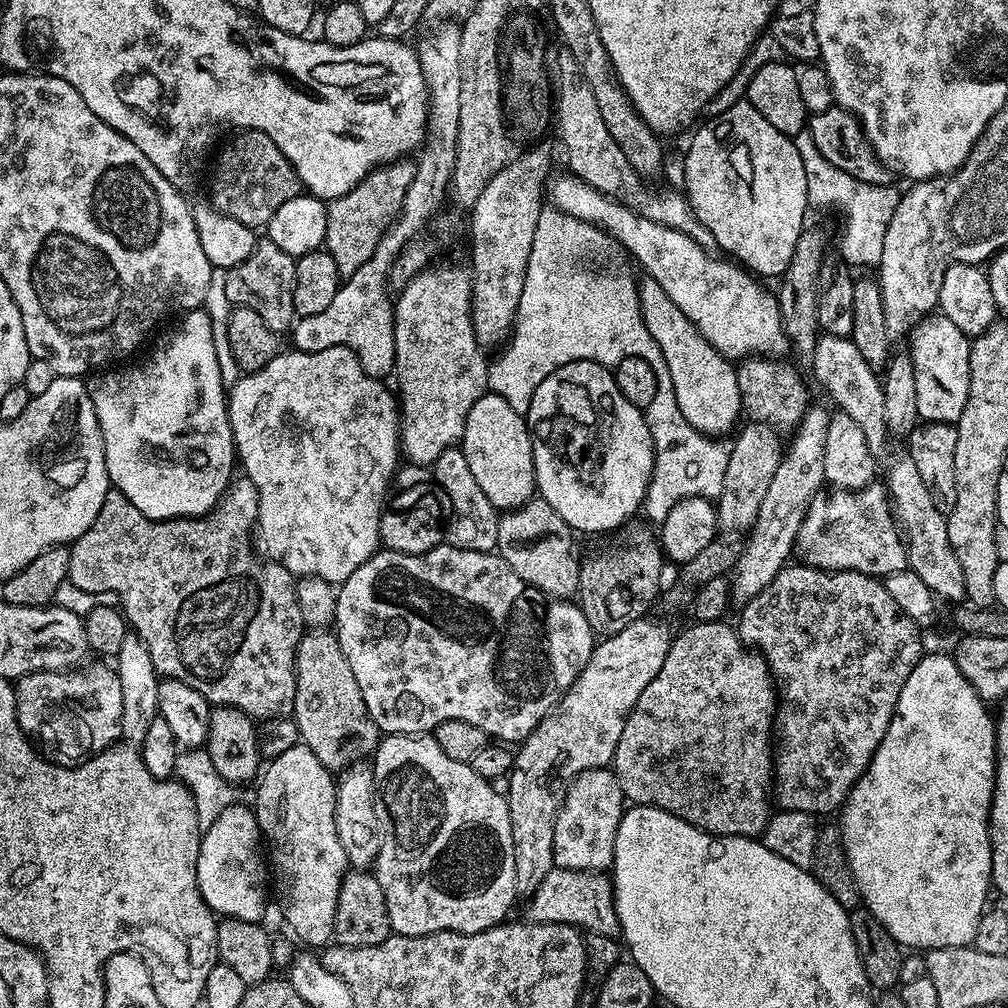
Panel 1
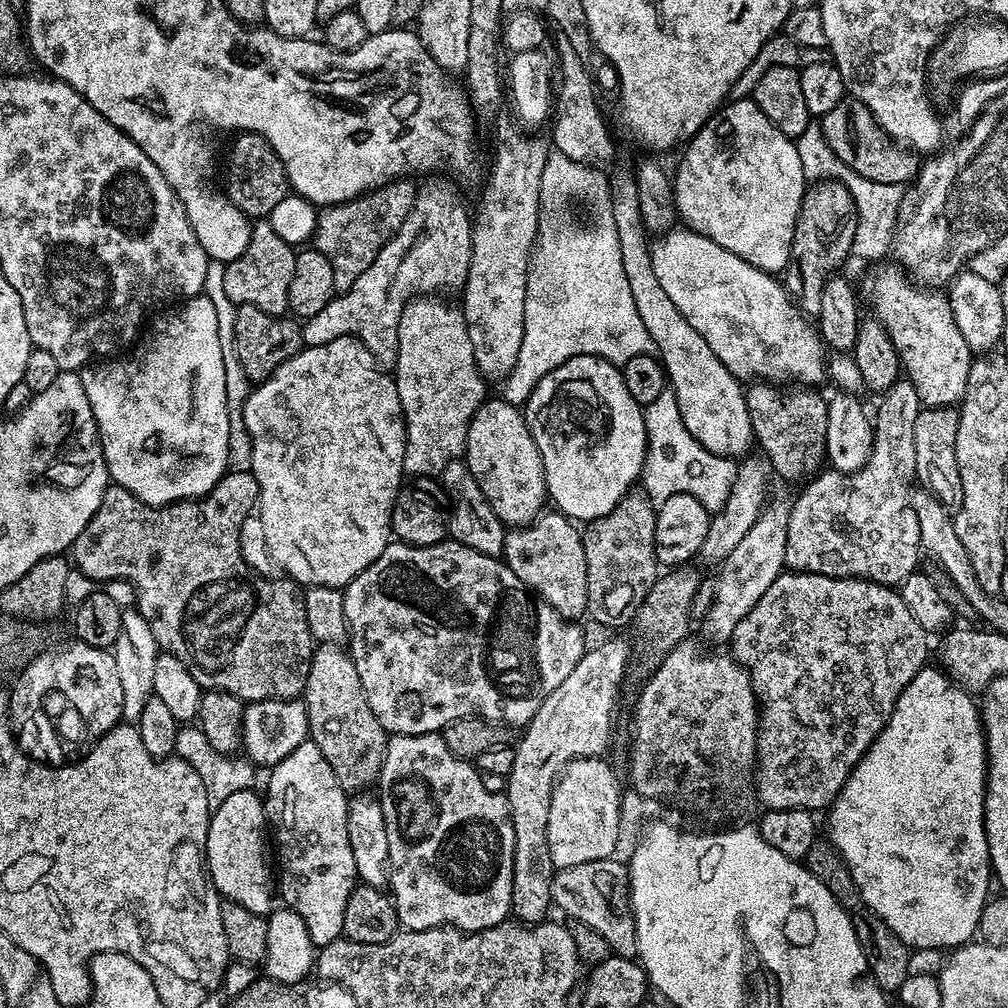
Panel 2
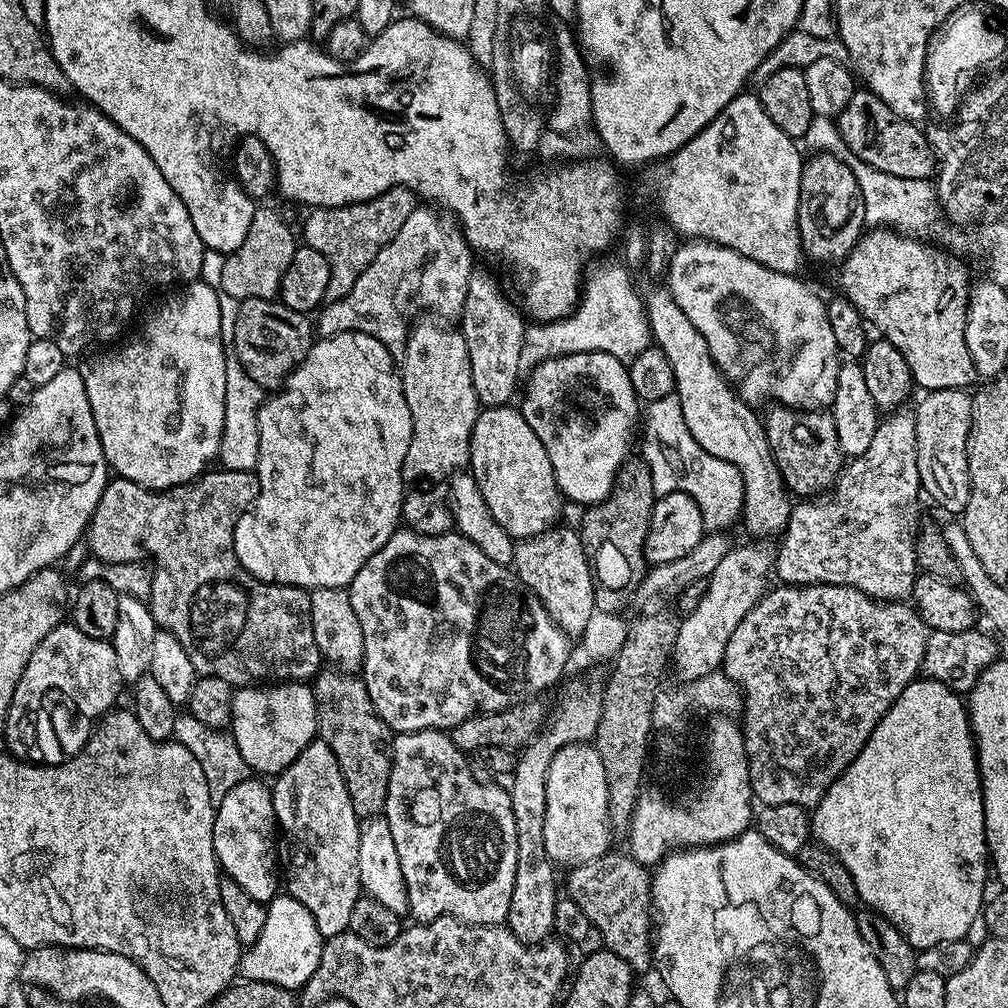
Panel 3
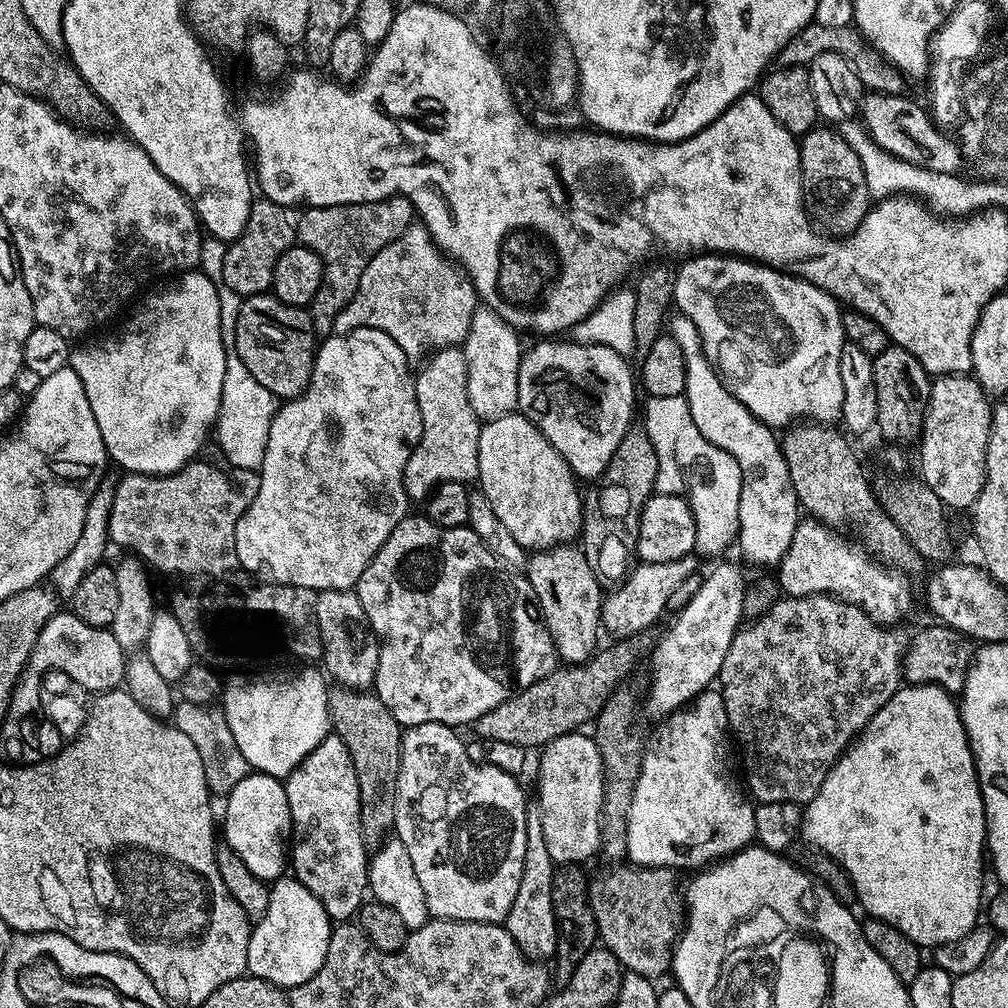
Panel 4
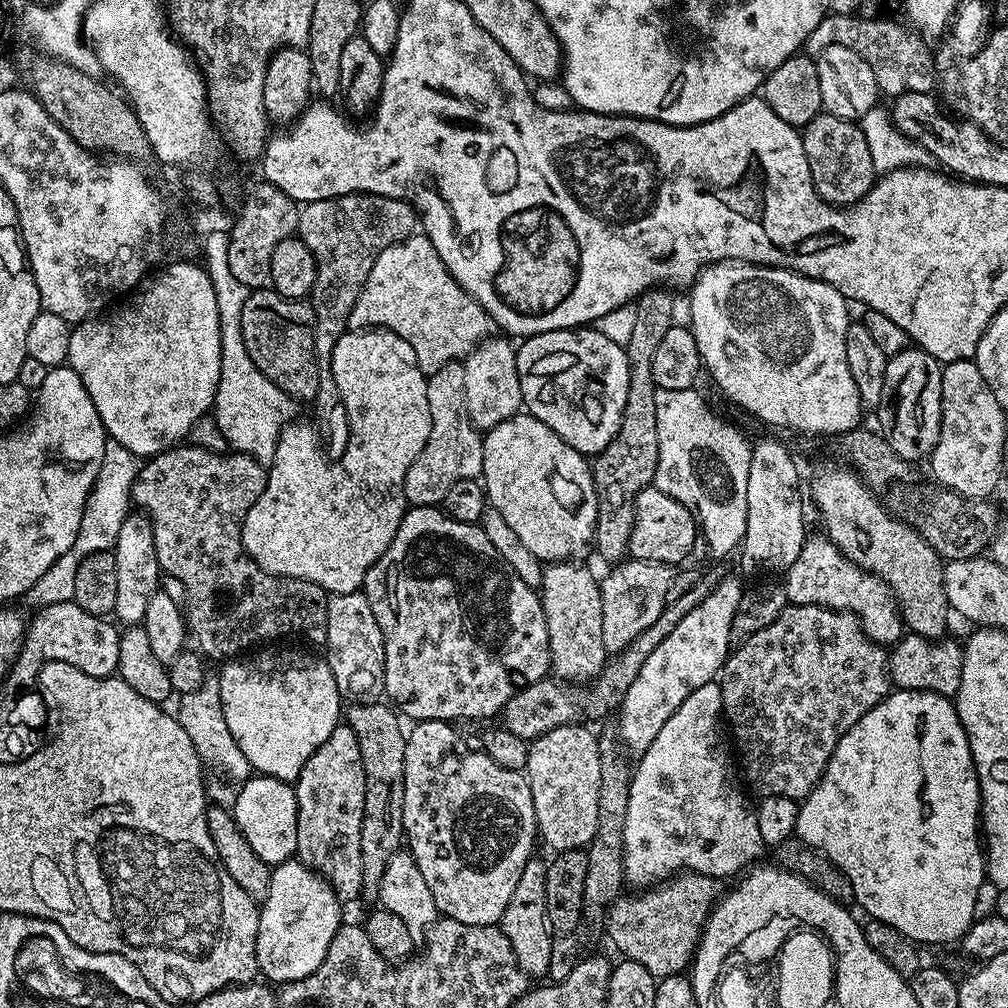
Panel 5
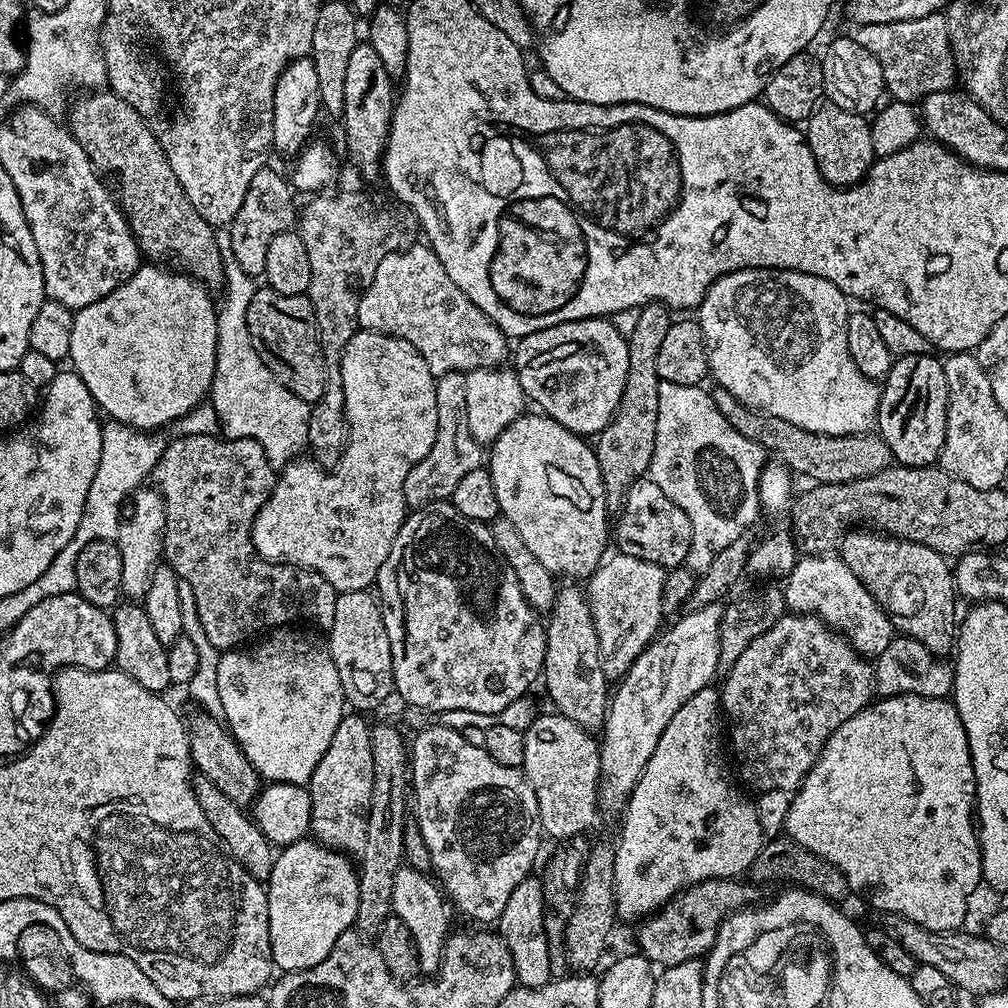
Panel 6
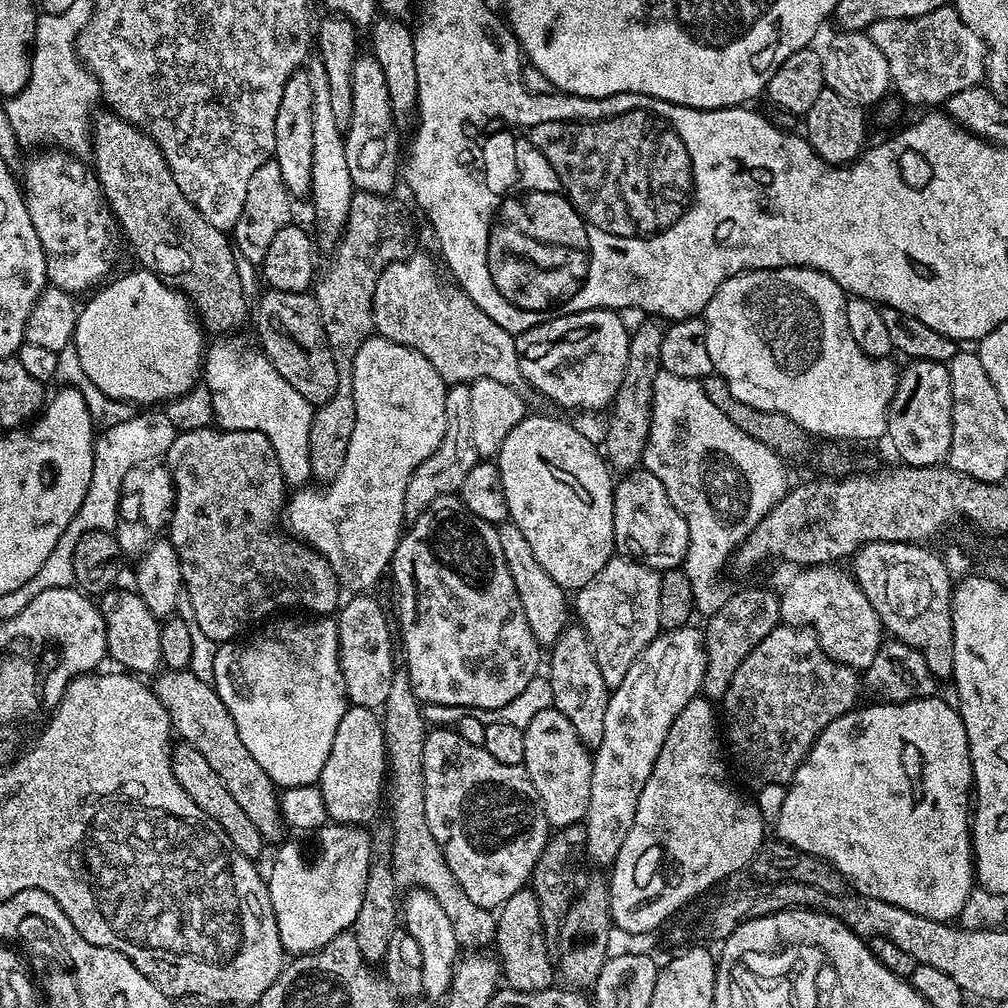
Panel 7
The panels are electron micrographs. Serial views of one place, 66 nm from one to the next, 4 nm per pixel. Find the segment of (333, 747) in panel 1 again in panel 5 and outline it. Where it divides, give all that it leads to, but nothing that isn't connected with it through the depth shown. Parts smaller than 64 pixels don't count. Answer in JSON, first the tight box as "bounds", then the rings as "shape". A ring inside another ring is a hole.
{"bounds":[346,703,406,901],"shape":[[[353,703],[346,712],[346,722],[354,730],[354,738],[358,738],[358,750],[362,750],[362,770],[366,770],[366,802],[362,814],[362,896],[372,901],[380,895],[384,864],[401,851],[406,840],[402,822],[406,728],[400,725],[401,717],[387,703],[382,703]]]}

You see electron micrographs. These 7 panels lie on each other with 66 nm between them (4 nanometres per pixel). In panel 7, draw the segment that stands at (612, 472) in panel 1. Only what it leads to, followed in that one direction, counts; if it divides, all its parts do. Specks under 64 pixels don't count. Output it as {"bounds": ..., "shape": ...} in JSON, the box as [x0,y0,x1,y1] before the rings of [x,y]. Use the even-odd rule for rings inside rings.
{"bounds":[516,308,629,409],"shape":[[[611,308],[555,316],[516,336],[518,366],[525,382],[541,397],[564,408],[607,409],[626,370],[629,335],[619,311]]]}

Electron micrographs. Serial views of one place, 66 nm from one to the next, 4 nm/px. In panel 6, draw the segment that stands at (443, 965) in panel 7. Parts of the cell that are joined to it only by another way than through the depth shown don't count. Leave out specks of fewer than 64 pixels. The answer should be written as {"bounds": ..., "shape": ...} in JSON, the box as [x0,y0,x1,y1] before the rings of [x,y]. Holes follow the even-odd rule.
{"bounds":[392,866,450,974],"shape":[[[402,866],[396,871],[392,883],[392,910],[399,920],[406,922],[410,934],[414,934],[414,946],[418,946],[421,973],[432,974],[440,967],[444,954],[444,941],[450,935],[449,905],[437,881],[431,875],[428,875],[429,877],[424,875],[428,874],[421,869],[407,866]]]}

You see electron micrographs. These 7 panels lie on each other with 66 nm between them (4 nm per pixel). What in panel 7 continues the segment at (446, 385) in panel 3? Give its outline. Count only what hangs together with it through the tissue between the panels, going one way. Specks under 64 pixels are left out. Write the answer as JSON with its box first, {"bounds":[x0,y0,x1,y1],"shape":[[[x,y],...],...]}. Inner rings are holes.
{"bounds":[405,384,478,521],"shape":[[[454,384],[448,388],[446,434],[442,438],[438,450],[434,450],[434,454],[430,454],[430,458],[426,458],[426,462],[422,462],[422,466],[418,466],[414,470],[414,474],[410,474],[410,482],[406,482],[405,521],[417,520],[430,506],[430,502],[434,502],[434,498],[459,493],[466,474],[470,474],[470,470],[474,470],[474,466],[478,462],[478,455],[471,437],[470,394],[470,387],[466,384]]]}

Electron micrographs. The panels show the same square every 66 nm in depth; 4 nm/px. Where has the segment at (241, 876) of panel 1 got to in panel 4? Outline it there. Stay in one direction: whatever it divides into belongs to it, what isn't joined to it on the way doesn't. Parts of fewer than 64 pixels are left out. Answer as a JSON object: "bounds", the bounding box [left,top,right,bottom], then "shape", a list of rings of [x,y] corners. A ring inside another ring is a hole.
{"bounds":[223,770,292,882],"shape":[[[252,770],[233,789],[227,792],[224,804],[223,843],[254,874],[254,878],[275,882],[285,875],[286,861],[290,856],[292,819],[290,804],[286,802],[284,780]]]}

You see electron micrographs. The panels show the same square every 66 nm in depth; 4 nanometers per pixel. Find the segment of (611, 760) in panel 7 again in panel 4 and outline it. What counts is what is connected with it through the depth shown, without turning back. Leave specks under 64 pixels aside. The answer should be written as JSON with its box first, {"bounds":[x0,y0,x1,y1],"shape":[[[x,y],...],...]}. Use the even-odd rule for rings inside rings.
{"bounds":[647,564,745,718],"shape":[[[720,564],[712,573],[707,573],[698,594],[694,594],[694,598],[690,598],[690,602],[686,602],[686,606],[675,613],[676,621],[672,629],[659,637],[650,658],[652,681],[648,684],[647,715],[649,712],[659,718],[668,717],[719,677],[722,662],[726,662],[726,650],[730,650],[730,642],[745,619],[745,569],[737,564]]]}

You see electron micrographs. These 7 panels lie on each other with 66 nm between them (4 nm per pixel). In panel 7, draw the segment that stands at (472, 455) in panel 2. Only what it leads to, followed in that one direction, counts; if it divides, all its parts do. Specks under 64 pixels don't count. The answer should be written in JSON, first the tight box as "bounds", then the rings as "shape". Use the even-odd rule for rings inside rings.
{"bounds":[498,414,616,590],"shape":[[[528,414],[510,430],[510,434],[506,435],[498,455],[498,463],[502,474],[502,490],[506,492],[506,506],[511,523],[516,524],[518,530],[522,530],[526,542],[530,542],[530,550],[534,550],[534,558],[538,558],[542,570],[546,570],[546,574],[550,574],[550,578],[554,578],[554,582],[558,582],[558,586],[562,586],[565,590],[578,590],[586,586],[586,582],[590,582],[590,578],[594,578],[594,574],[598,574],[598,570],[602,570],[602,566],[606,566],[606,562],[613,559],[616,546],[614,542],[614,506],[612,505],[614,476],[601,449],[597,445],[595,448],[574,425],[567,424],[566,421],[559,420],[556,416]]]}

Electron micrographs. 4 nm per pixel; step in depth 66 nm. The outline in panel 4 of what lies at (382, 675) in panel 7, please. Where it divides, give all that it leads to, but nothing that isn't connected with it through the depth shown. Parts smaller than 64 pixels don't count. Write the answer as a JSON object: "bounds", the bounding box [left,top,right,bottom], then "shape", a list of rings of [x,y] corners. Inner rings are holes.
{"bounds":[315,589,380,689],"shape":[[[321,589],[316,596],[315,614],[318,617],[319,633],[322,634],[325,673],[341,687],[369,689],[376,681],[380,648],[365,626],[367,616],[355,589]]]}

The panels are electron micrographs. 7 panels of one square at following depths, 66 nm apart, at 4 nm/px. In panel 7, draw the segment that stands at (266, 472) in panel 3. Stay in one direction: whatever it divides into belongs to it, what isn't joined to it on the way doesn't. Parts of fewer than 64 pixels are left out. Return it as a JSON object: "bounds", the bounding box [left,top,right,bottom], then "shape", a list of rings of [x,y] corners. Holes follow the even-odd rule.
{"bounds":[282,334,446,594],"shape":[[[372,334],[364,340],[352,360],[354,430],[350,435],[349,450],[345,462],[336,478],[323,486],[304,486],[287,497],[282,516],[288,519],[287,531],[299,538],[308,547],[320,552],[328,559],[341,589],[352,594],[372,590],[380,575],[389,571],[392,555],[406,528],[404,503],[406,482],[410,474],[442,442],[446,434],[446,382],[413,348]]]}

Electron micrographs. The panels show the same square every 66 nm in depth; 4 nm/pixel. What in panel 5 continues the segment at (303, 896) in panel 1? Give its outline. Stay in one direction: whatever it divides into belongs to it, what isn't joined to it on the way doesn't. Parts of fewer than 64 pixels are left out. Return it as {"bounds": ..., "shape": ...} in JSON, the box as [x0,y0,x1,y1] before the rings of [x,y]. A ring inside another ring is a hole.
{"bounds":[294,722,366,902],"shape":[[[347,722],[337,724],[336,728],[310,754],[306,766],[294,781],[296,797],[298,798],[298,846],[296,856],[301,864],[313,872],[320,873],[328,885],[336,891],[336,897],[341,902],[348,902],[364,891],[362,878],[362,814],[366,802],[366,770],[362,770],[362,750],[358,750],[358,738],[354,738],[354,730]]]}

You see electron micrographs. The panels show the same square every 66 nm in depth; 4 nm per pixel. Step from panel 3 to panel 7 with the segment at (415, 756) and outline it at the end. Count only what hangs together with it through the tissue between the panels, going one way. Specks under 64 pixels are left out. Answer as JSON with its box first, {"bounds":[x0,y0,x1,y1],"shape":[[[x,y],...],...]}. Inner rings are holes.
{"bounds":[422,727,550,910],"shape":[[[433,727],[429,731],[426,742],[422,746],[422,774],[424,775],[424,793],[426,794],[426,822],[430,822],[430,834],[434,834],[434,842],[438,842],[442,854],[446,858],[446,866],[450,866],[454,878],[458,878],[458,886],[462,886],[462,890],[466,890],[466,898],[470,898],[470,902],[474,902],[478,906],[496,910],[506,902],[506,898],[510,898],[510,894],[514,894],[531,881],[534,866],[538,862],[542,850],[548,844],[550,825],[540,805],[538,794],[530,782],[528,773],[524,771],[521,765],[506,766],[506,762],[497,762],[496,759],[490,758],[490,754],[486,754],[483,743],[476,741],[475,744],[474,741],[467,740],[466,737],[459,736],[454,731],[456,730],[453,730],[451,727]]]}

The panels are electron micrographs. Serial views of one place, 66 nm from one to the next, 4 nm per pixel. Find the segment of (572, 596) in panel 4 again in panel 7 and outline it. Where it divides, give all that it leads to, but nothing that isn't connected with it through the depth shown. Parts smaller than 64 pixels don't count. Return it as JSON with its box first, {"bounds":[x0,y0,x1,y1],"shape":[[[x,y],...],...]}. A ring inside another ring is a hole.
{"bounds":[546,623,610,750],"shape":[[[569,623],[561,631],[560,637],[550,649],[550,655],[552,657],[549,660],[547,657],[546,660],[546,677],[553,690],[552,707],[566,714],[566,718],[570,718],[570,726],[574,726],[574,734],[578,734],[578,738],[589,750],[594,750],[602,742],[610,690],[606,682],[602,682],[602,673],[598,671],[598,662],[592,653],[588,635],[579,623]]]}

